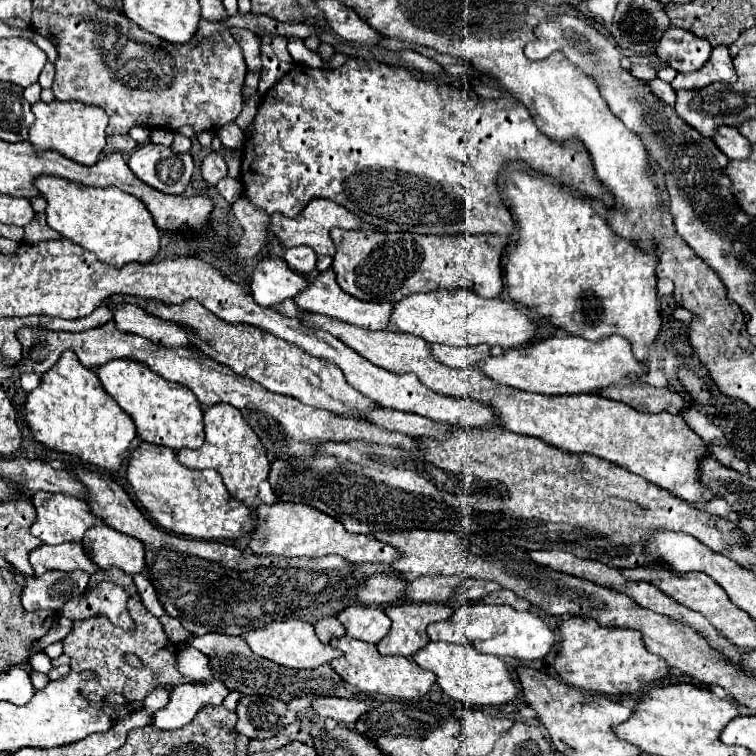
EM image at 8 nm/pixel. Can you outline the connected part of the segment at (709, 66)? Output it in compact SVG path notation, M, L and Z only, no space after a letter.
M716 46L712 50L712 56L710 60L694 70L694 72L688 72L688 74L678 74L674 80L672 80L672 88L674 90L698 90L698 88L704 88L712 82L726 82L726 84L732 84L736 82L736 70L732 66L732 58L728 54L728 48L726 46Z

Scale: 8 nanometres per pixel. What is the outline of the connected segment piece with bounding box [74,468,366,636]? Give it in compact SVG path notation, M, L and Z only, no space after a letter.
M74 468L74 474L86 486L86 500L92 504L92 514L114 530L144 542L148 580L152 580L166 612L178 618L194 636L208 632L236 636L264 628L272 622L290 618L302 608L344 598L348 596L348 588L356 588L356 584L366 578L356 564L348 564L340 556L244 556L238 548L224 542L180 538L152 524L114 480L84 468Z

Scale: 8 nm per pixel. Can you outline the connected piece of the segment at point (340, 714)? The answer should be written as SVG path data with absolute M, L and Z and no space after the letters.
M316 698L312 702L314 716L334 718L344 724L354 724L368 708L372 708L372 704L362 698Z

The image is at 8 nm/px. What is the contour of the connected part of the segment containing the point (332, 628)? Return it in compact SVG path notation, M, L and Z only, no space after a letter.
M330 616L330 618L322 618L320 622L316 622L316 634L318 638L328 644L332 638L342 638L346 632L344 632L344 626L338 622L338 618Z

